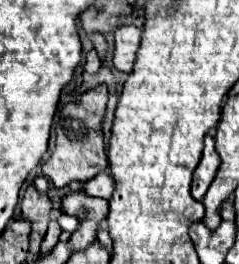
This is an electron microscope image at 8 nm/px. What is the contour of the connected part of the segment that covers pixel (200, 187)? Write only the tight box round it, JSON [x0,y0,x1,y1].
[191,136,221,200]

